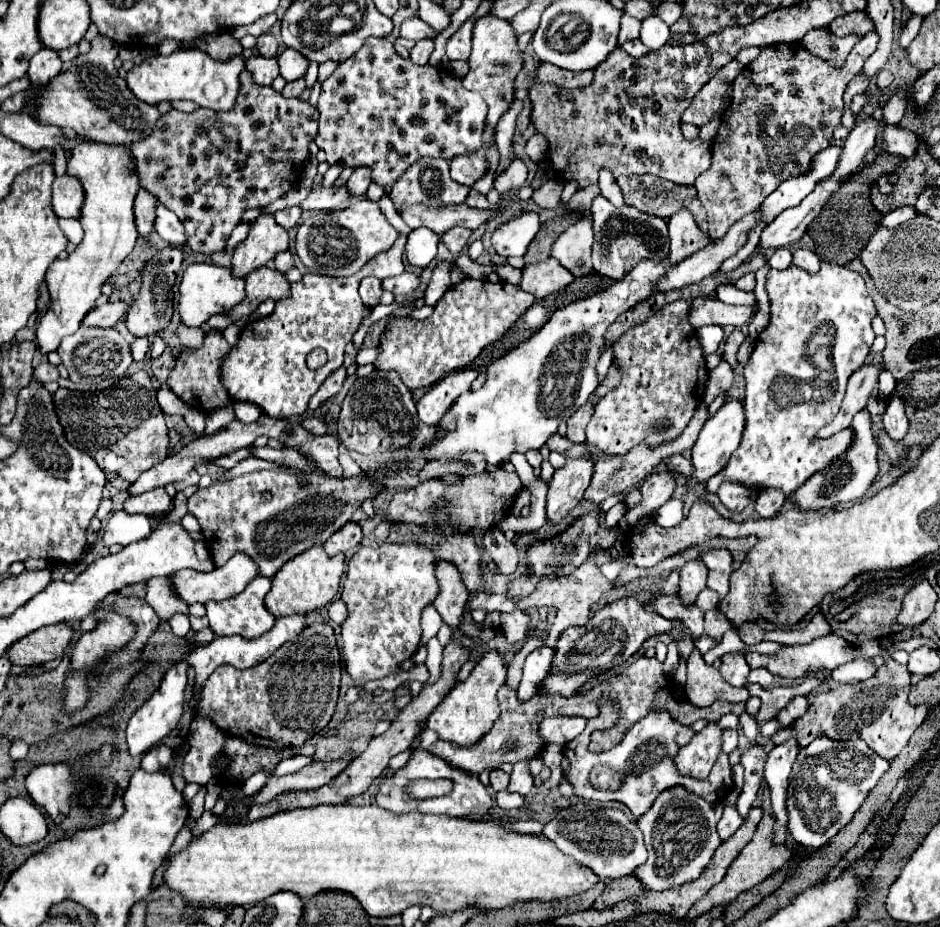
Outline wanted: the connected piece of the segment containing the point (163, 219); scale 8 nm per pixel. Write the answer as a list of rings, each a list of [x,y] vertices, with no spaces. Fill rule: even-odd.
[[[158,205],[158,209],[156,209],[156,231],[166,243],[170,243],[174,247],[184,247],[188,241],[186,229],[180,223],[180,219],[176,217],[176,213],[172,213],[170,209],[166,209],[162,205]]]

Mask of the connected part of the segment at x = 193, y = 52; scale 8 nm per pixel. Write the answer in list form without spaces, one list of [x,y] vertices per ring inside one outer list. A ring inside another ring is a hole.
[[[178,49],[168,57],[154,55],[144,59],[132,71],[128,71],[128,87],[132,93],[150,105],[158,101],[174,101],[188,99],[198,107],[206,107],[212,111],[230,111],[236,105],[236,97],[240,91],[240,71],[244,69],[244,55],[234,55],[226,61],[212,59],[206,51],[200,49]]]

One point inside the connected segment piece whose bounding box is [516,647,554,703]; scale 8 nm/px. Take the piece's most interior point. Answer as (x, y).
(537, 663)

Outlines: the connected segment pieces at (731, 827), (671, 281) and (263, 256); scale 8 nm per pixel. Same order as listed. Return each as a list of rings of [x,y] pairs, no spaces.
[[[724,803],[724,815],[722,815],[720,823],[718,823],[718,835],[722,837],[722,841],[728,839],[728,837],[742,825],[742,821],[744,821],[744,819],[742,819],[742,815],[738,813],[736,805]]]
[[[760,209],[742,217],[740,221],[736,221],[736,225],[732,225],[732,229],[722,239],[712,241],[704,249],[698,249],[696,253],[692,253],[684,261],[680,261],[676,265],[676,269],[672,269],[672,273],[668,273],[668,277],[664,277],[664,291],[682,289],[686,285],[698,283],[704,277],[716,273],[720,269],[722,261],[736,255],[736,251],[746,245],[748,233],[752,231],[752,227],[756,227],[760,223],[760,217],[762,217]]]
[[[260,213],[250,221],[248,237],[234,249],[232,271],[238,277],[246,277],[250,269],[266,265],[278,251],[288,249],[288,233],[276,223],[274,213]]]

